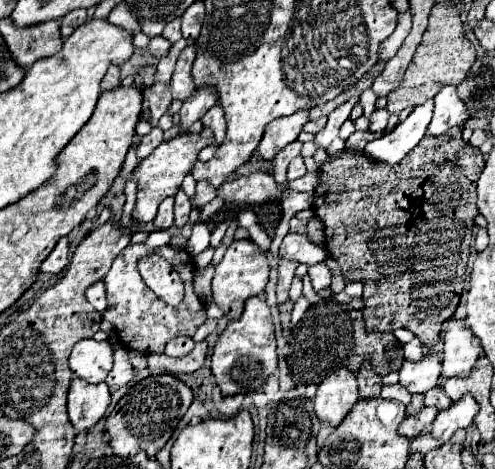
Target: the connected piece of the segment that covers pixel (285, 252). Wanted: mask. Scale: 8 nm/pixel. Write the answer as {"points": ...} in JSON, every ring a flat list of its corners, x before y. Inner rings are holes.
{"points":[[287,233,285,235,285,239,279,247,279,255,283,259,291,259,291,261,305,263,305,265,325,261,325,257,327,257,323,247,317,247,317,245,309,243,305,235,297,235,297,233]]}

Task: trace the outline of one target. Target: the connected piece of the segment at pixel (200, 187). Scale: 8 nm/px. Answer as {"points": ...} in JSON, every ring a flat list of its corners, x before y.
{"points":[[197,183,197,187,195,187,195,197,191,199,193,205,203,207,205,203,209,203,209,201,215,197,215,191,217,191,217,189,207,187,207,183]]}

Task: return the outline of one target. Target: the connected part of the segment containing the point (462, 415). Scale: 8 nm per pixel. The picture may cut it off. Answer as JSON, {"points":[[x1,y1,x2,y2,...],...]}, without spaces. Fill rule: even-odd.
{"points":[[465,395,459,403,453,403,445,411,439,411,431,425,433,439,437,439,439,443,447,443,459,429,465,429,467,425,471,425,477,411,479,411,479,405,471,395]]}

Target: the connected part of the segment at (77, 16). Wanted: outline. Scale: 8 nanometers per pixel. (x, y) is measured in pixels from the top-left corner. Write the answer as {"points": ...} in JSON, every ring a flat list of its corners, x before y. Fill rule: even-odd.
{"points":[[71,11,67,17,61,19,61,35,69,37,85,21,87,21,87,11]]}

